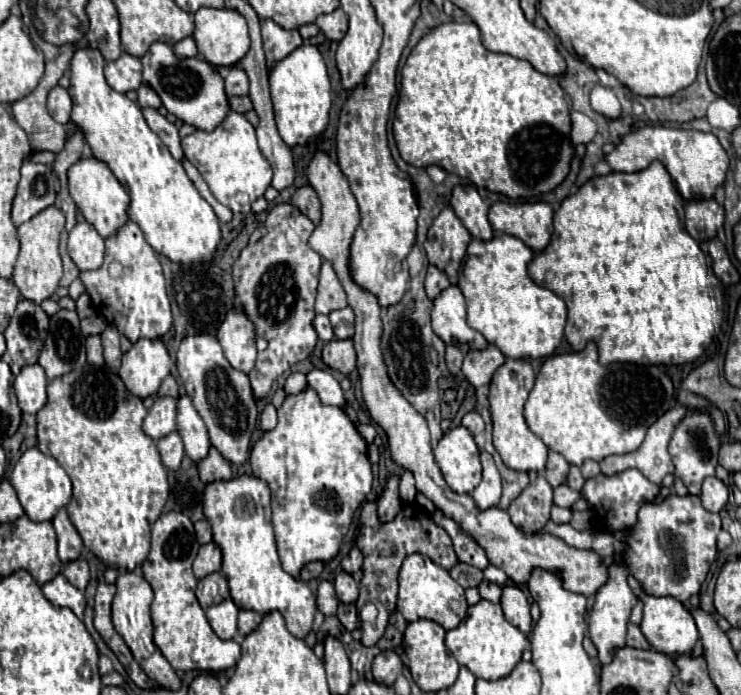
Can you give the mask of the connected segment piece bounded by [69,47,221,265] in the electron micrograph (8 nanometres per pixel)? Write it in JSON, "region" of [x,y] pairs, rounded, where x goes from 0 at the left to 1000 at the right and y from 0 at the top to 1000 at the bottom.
{"region":[[[112,68],[99,79],[93,125],[99,142],[96,174],[115,191],[126,223],[142,232],[171,272],[177,283],[171,309],[190,327],[198,350],[233,378],[258,381],[285,376],[298,347],[293,309],[269,281],[247,237],[231,226],[225,209],[201,186],[190,154],[144,122],[139,99],[142,85],[134,71]]]}

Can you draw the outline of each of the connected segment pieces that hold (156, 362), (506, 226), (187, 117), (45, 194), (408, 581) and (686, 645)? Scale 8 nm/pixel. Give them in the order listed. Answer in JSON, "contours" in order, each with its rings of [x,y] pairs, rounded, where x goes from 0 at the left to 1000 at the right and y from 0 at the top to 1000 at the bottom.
{"contours":[[[[188,488],[166,511],[161,542],[169,557],[196,574],[212,568],[217,548],[231,534],[231,514],[217,488]]],[[[671,289],[660,301],[660,321],[673,335],[703,341],[722,364],[741,353],[746,335],[746,298],[735,289],[722,292],[679,292]]],[[[206,62],[201,73],[190,82],[190,88],[193,88],[193,117],[215,134],[225,160],[244,171],[247,177],[260,180],[271,188],[287,188],[309,165],[312,154],[304,134],[301,111],[296,99],[282,94],[274,82],[242,88],[225,62]]],[[[42,232],[31,235],[28,260],[23,269],[23,281],[18,286],[18,306],[15,306],[18,321],[26,327],[61,298],[72,295],[74,278],[77,278],[77,258],[69,249],[66,237]]],[[[552,799],[538,822],[538,862],[536,879],[555,896],[565,891],[582,891],[601,905],[617,902],[630,885],[630,865],[625,845],[606,827],[603,819],[587,813],[579,801]]],[[[849,827],[848,839],[854,853],[862,860],[868,862],[868,894],[865,894],[865,908],[873,917],[873,922],[892,940],[897,942],[914,942],[914,940],[933,940],[935,928],[943,919],[941,911],[941,899],[938,891],[933,885],[933,879],[914,865],[911,859],[881,859],[881,856],[870,856],[862,842],[861,836]]]]}

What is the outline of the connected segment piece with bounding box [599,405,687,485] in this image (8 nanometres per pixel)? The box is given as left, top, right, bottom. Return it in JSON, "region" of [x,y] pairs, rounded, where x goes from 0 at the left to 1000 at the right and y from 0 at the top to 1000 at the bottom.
{"region":[[[922,583],[903,588],[903,594],[892,597],[876,617],[868,640],[860,649],[843,652],[843,655],[822,655],[816,658],[811,669],[814,683],[830,683],[849,672],[862,675],[876,692],[892,698],[892,689],[903,681],[908,681],[908,663],[900,652],[903,629],[908,626],[908,617],[914,614],[914,606],[924,597]]]}

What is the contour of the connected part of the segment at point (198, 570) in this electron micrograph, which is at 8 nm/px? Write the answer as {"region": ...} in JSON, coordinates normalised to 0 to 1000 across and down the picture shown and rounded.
{"region":[[[285,778],[271,784],[263,807],[260,807],[260,824],[266,833],[274,833],[282,824],[298,822],[298,790]]]}

